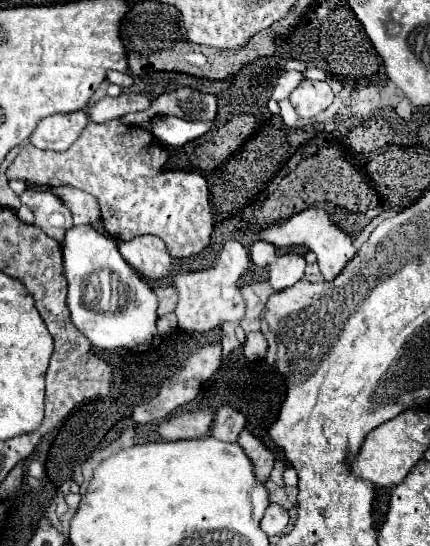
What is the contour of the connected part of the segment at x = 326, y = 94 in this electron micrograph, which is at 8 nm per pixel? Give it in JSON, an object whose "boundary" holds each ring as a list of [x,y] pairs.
{"boundary":[[[304,79],[292,93],[290,103],[294,105],[296,113],[304,119],[316,117],[324,109],[328,109],[334,101],[334,91],[326,81],[310,81]]]}

